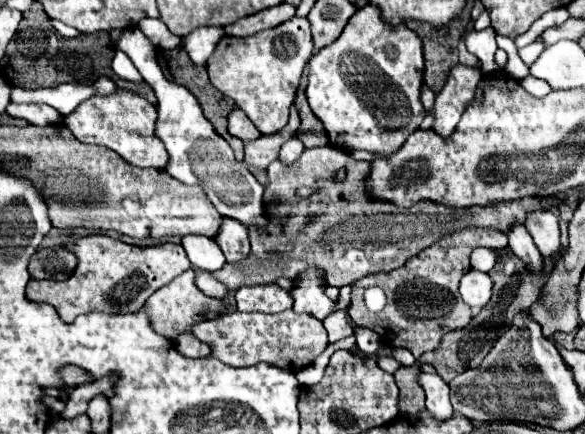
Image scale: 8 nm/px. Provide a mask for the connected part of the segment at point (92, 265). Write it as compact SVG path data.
M91 234L81 238L69 238L59 248L71 250L77 256L75 272L63 280L29 280L27 298L33 302L47 302L55 306L63 322L73 322L79 314L93 310L111 314L133 314L147 298L161 286L169 284L173 278L191 268L191 262L181 244L165 242L157 246L131 246L119 238Z

